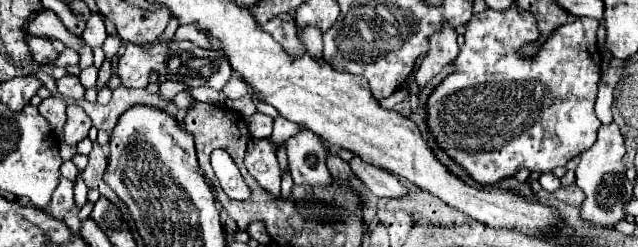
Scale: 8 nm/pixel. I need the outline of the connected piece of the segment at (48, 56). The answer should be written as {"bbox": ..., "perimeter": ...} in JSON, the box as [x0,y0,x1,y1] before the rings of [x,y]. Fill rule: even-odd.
{"bbox":[26,35,58,63],"perimeter":[[[28,35],[26,43],[28,43],[28,49],[32,51],[32,57],[34,57],[36,63],[48,63],[48,61],[54,61],[58,57],[52,43],[48,39],[44,39],[44,37]]]}

